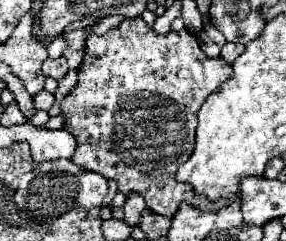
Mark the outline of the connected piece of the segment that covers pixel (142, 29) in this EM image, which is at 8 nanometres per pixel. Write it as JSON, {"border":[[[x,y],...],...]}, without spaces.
{"border":[[[130,18],[122,20],[120,26],[108,30],[104,36],[90,36],[86,40],[84,60],[78,68],[78,84],[62,102],[68,130],[78,140],[78,148],[70,160],[84,170],[116,180],[122,194],[142,194],[146,208],[156,214],[170,218],[182,202],[194,202],[194,206],[200,206],[202,210],[218,210],[224,202],[210,204],[206,198],[192,194],[190,186],[174,180],[174,174],[192,154],[198,108],[230,78],[232,66],[222,58],[208,58],[202,52],[196,34],[186,28],[180,32],[156,34],[142,18]]]}

